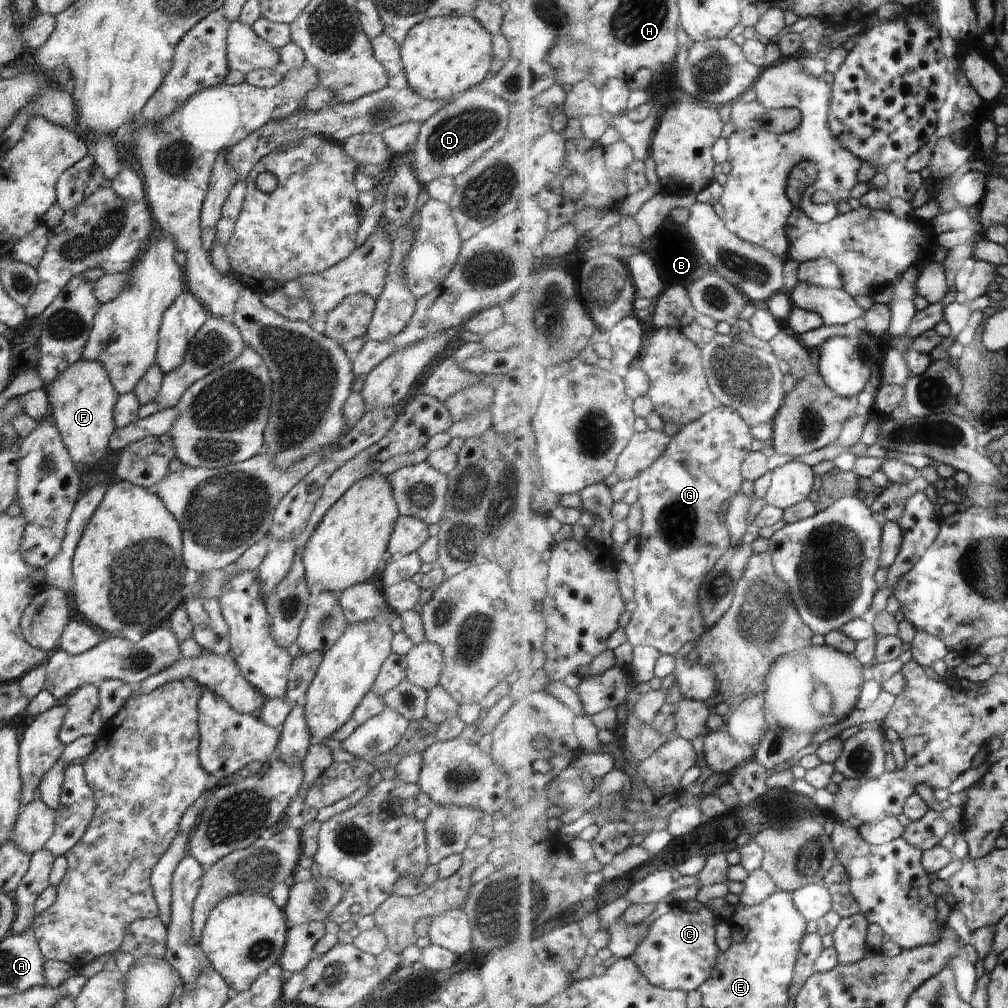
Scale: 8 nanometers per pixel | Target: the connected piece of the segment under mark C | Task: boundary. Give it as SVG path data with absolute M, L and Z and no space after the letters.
M700 900L680 902L666 916L658 917L658 920L654 918L652 932L642 941L642 946L638 947L638 952L634 954L634 962L659 987L678 989L688 994L697 991L712 978L718 964L718 956L722 954L716 942L718 924L718 916Z

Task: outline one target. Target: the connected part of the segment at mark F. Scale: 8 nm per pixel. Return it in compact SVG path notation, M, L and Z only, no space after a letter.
M81 358L42 388L51 404L50 416L74 464L92 465L102 458L109 448L110 436L116 429L114 411L119 397L102 364Z

